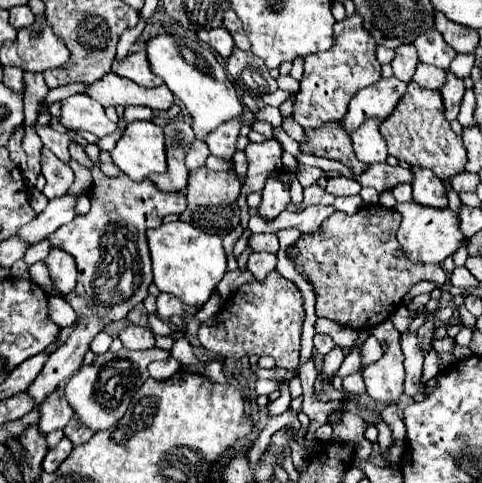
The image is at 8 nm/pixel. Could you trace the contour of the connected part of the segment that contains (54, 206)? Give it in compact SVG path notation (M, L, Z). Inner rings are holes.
M62 195L62 197L54 197L48 201L46 209L32 221L28 223L28 227L24 227L24 231L20 231L18 237L28 239L28 243L36 243L44 237L48 237L50 233L54 233L60 225L66 225L74 219L74 207L80 195Z

